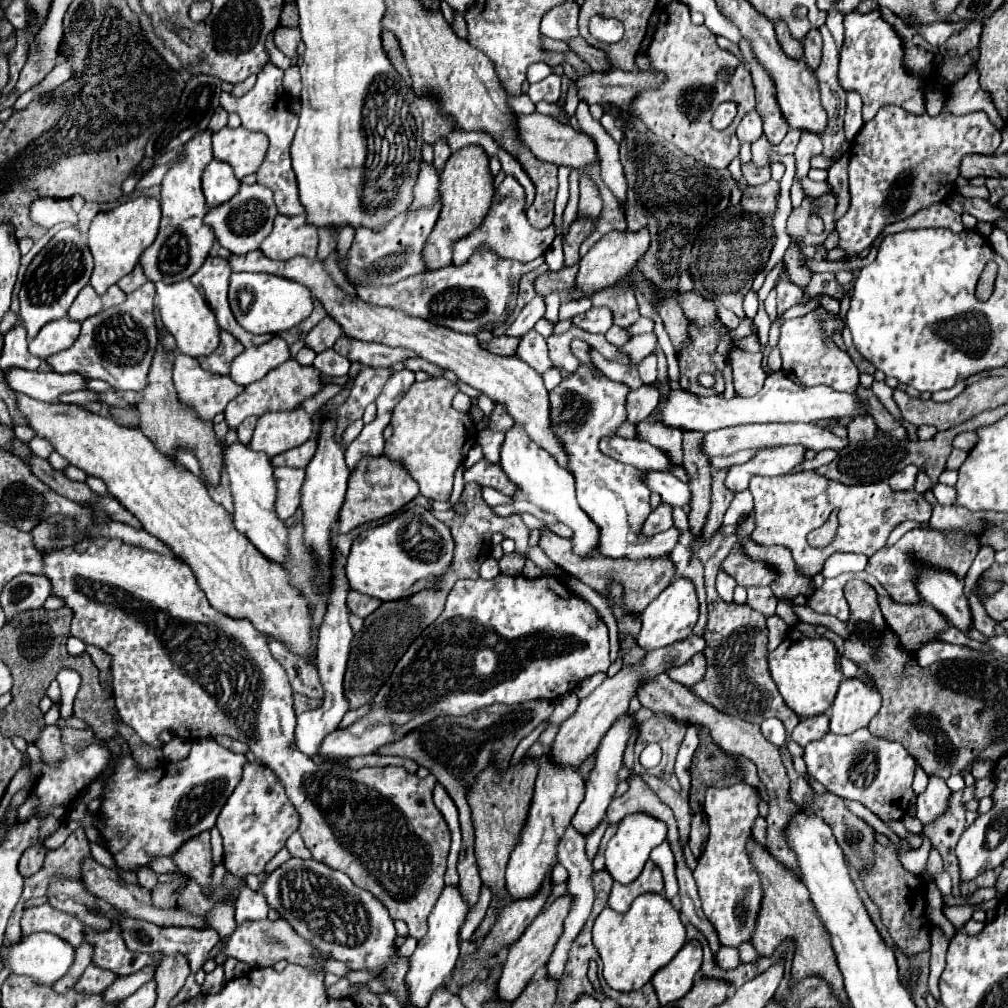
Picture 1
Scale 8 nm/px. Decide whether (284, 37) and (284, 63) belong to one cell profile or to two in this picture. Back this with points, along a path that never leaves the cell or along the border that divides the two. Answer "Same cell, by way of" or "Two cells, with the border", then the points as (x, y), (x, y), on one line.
Two cells, with the border (275, 31), (275, 38), (273, 38), (275, 46), (277, 46), (277, 48), (279, 48), (279, 50), (283, 52), (285, 56), (289, 57), (294, 63)

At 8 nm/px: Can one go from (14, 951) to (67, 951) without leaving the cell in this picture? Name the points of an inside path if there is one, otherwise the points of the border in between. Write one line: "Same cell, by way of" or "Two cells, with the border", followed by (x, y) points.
Same cell, by way of (40, 952)

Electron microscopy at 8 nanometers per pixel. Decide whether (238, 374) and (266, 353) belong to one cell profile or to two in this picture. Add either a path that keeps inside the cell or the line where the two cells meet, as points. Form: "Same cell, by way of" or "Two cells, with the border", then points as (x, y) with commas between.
Same cell, by way of (252, 360)

